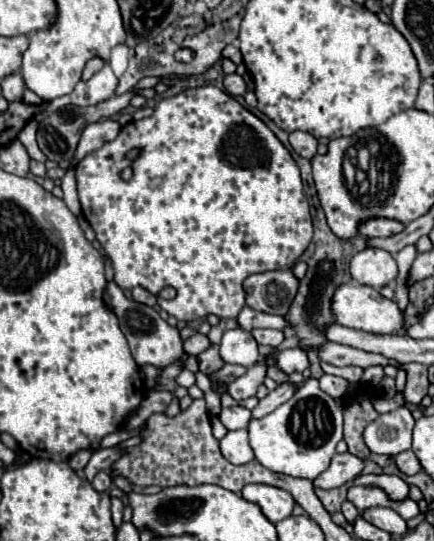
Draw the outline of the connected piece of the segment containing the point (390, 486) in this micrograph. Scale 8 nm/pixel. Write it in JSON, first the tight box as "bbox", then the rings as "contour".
{"bbox":[353,473,409,501],"contour":[[[381,473],[381,475],[359,475],[353,481],[355,485],[371,485],[371,487],[379,487],[381,491],[385,491],[385,495],[391,501],[403,501],[409,497],[409,483],[405,483],[399,475],[389,475],[389,473]]]}

